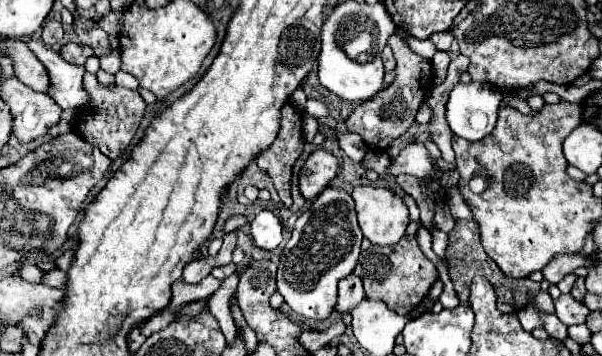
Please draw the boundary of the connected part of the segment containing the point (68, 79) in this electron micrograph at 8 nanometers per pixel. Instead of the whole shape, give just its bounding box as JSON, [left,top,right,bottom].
[28,41,90,109]

